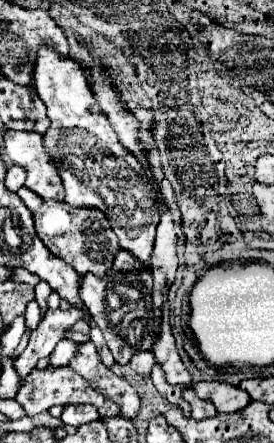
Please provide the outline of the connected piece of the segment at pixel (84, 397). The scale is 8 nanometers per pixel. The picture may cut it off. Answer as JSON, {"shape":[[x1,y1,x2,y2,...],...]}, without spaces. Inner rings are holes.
{"shape":[[48,366,46,370,32,370,28,374,28,378,24,380,24,384,20,386,16,400,22,404,22,408,26,410,28,416,46,412,50,406,66,406,66,404,92,404,92,406,96,406,96,410,100,410,102,418,120,416,118,406,114,406,114,402,110,402,110,398,106,398,104,394,94,390,82,376,78,376,78,372,70,370,68,366,62,366,62,370,54,370,54,366]]}

